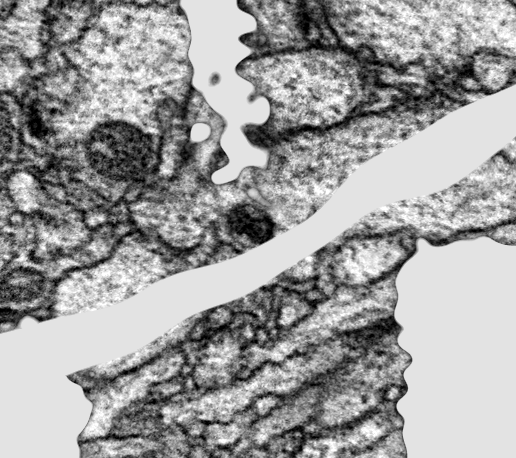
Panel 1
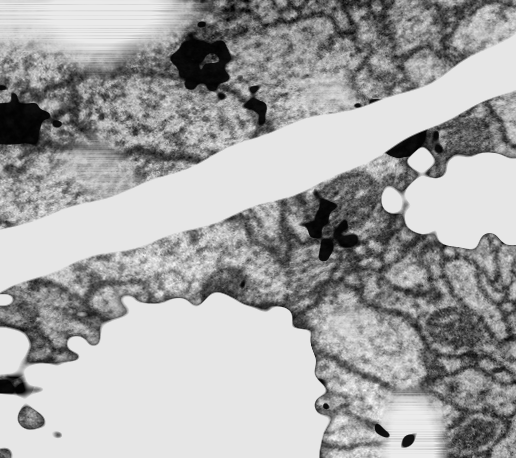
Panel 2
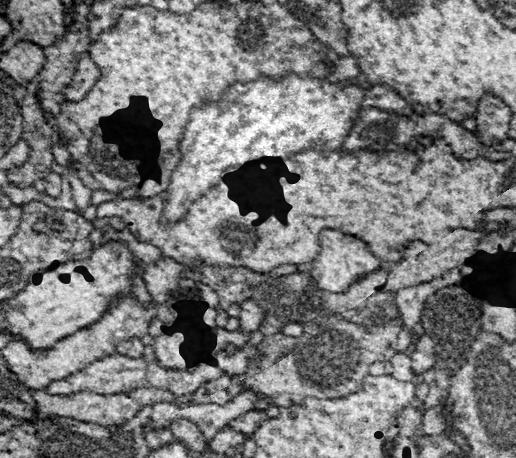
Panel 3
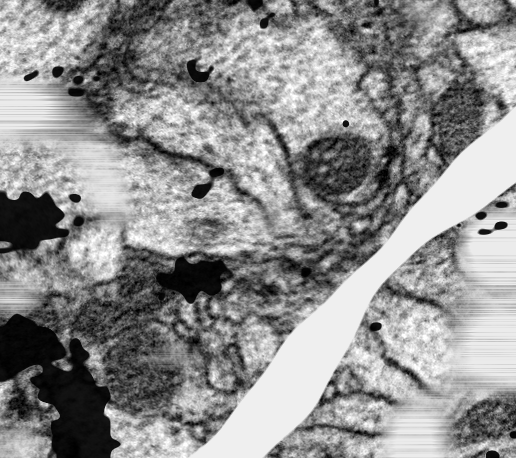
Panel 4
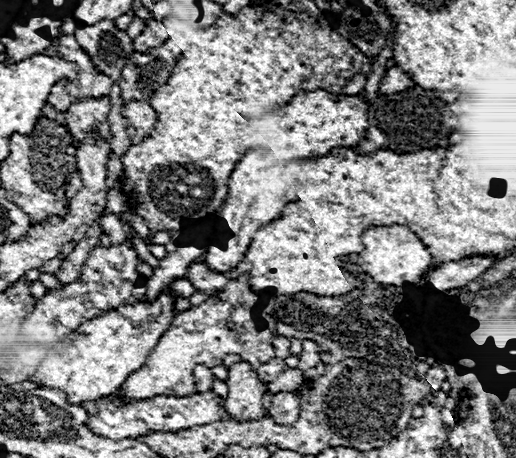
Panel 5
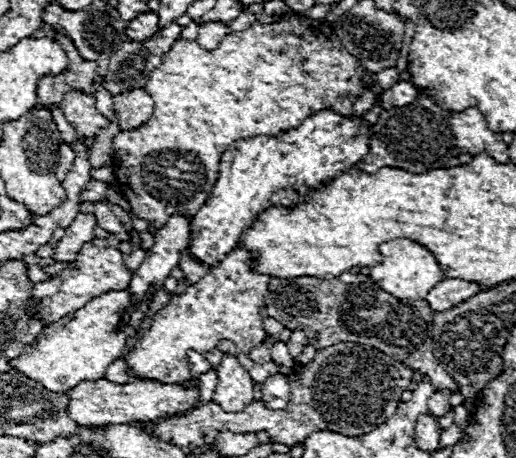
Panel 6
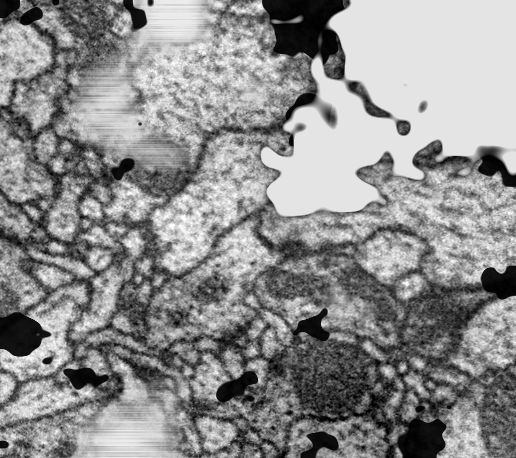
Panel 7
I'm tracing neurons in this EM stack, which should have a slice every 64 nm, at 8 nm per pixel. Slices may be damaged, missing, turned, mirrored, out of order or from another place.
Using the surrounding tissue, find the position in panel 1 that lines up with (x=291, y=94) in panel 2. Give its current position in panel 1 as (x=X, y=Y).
(x=146, y=87)

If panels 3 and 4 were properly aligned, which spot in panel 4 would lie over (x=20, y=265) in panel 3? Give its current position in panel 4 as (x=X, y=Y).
(x=450, y=296)

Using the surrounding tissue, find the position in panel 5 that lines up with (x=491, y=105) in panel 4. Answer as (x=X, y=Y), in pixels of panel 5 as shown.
(x=17, y=137)

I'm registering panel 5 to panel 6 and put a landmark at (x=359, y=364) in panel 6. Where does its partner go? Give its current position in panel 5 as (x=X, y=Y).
(x=369, y=380)

